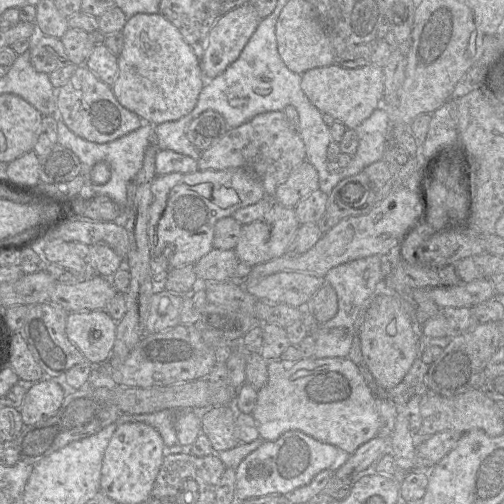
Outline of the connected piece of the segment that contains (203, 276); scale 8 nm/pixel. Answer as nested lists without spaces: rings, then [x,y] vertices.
[[[213,248],[195,264],[198,281],[226,281],[240,263],[236,252]]]

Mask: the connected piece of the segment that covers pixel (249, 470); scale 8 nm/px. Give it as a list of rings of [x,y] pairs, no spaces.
[[[289,431],[273,442],[263,442],[236,468],[236,502],[267,495],[286,496],[309,484],[321,471],[330,469],[338,450],[336,446],[320,442],[300,431]]]

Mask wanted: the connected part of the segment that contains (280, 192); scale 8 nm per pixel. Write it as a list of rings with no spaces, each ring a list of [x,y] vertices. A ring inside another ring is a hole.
[[[303,161],[277,187],[273,198],[270,199],[286,207],[295,207],[317,189],[319,189],[318,172],[310,162]]]

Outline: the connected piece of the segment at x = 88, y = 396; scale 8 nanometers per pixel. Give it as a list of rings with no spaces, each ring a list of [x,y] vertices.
[[[86,386],[65,395],[60,408],[51,417],[32,425],[24,425],[16,438],[19,460],[35,465],[53,452],[91,436],[115,422],[123,413],[113,403],[113,391],[108,388]]]

